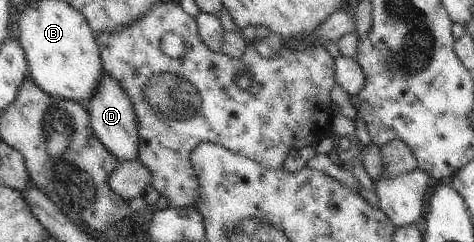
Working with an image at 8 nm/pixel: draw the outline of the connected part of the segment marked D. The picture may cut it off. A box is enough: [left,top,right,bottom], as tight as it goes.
[87,72,138,163]

